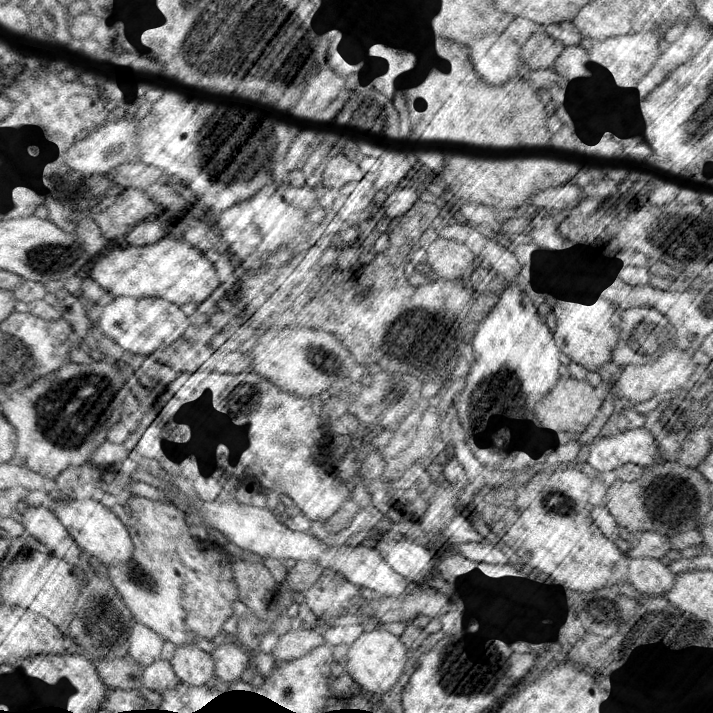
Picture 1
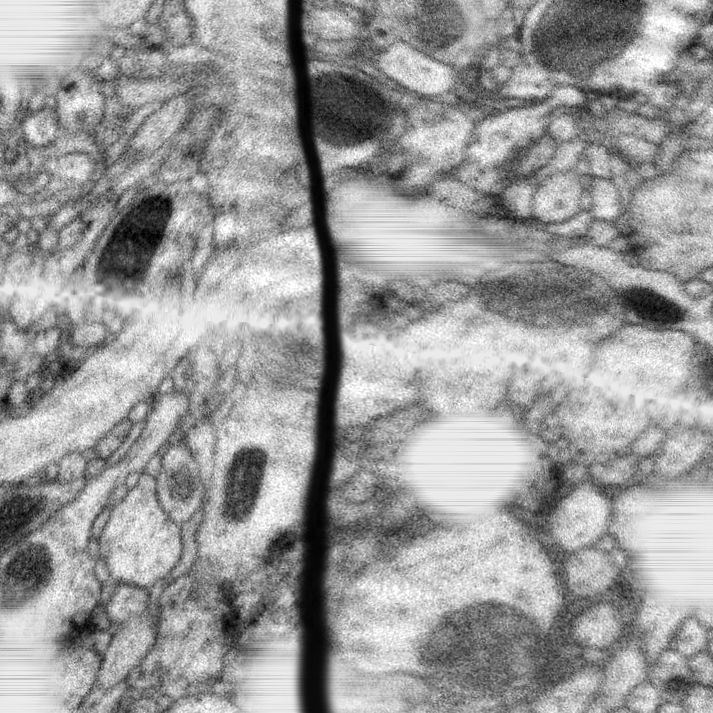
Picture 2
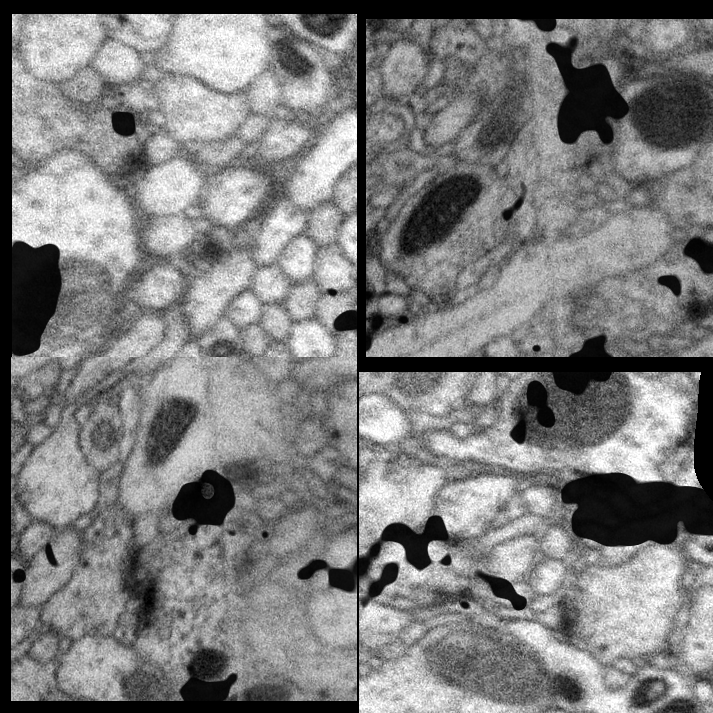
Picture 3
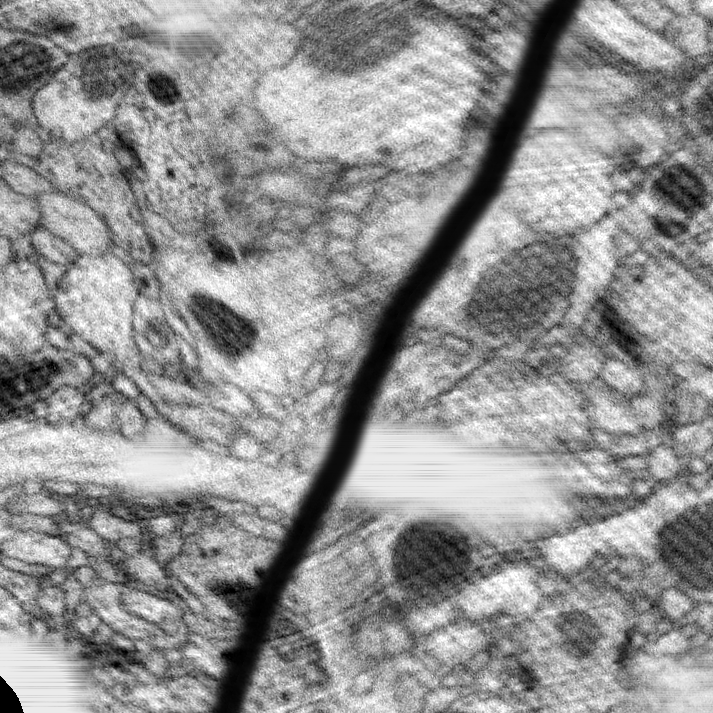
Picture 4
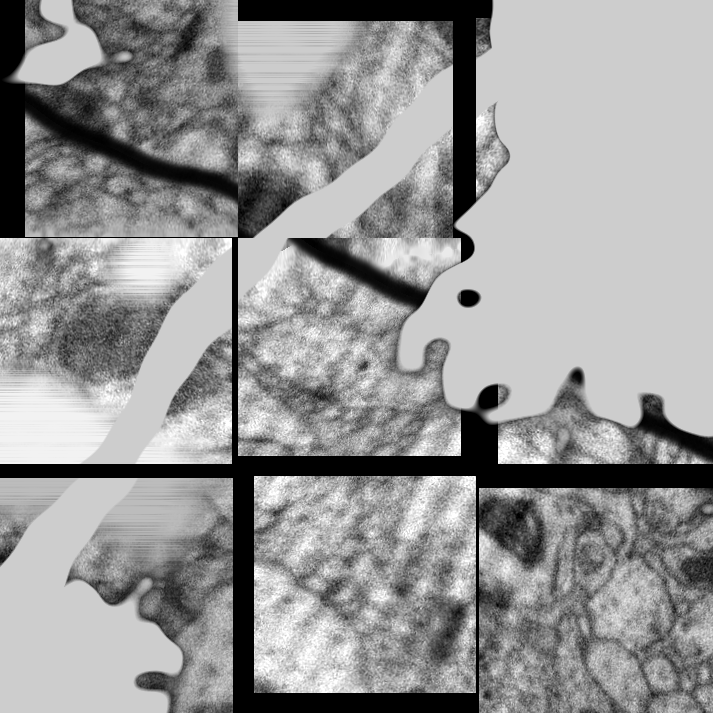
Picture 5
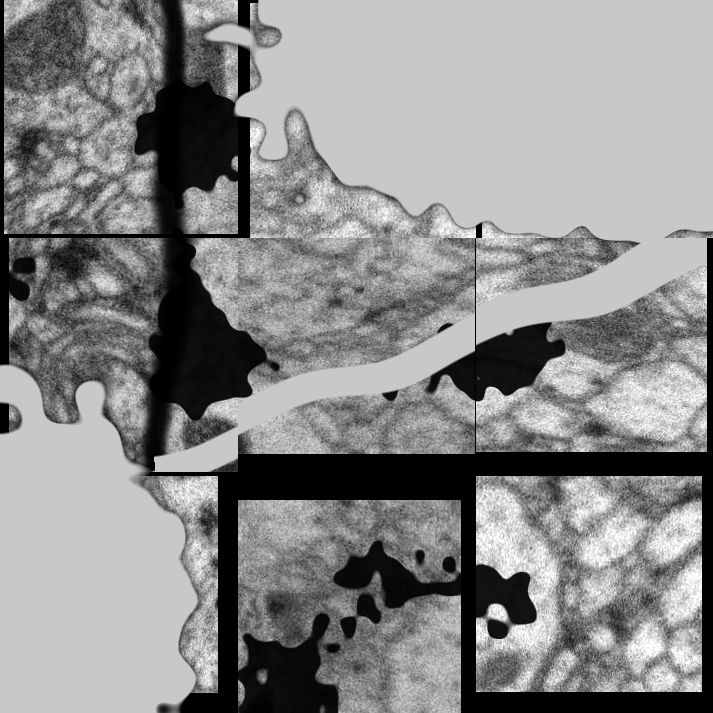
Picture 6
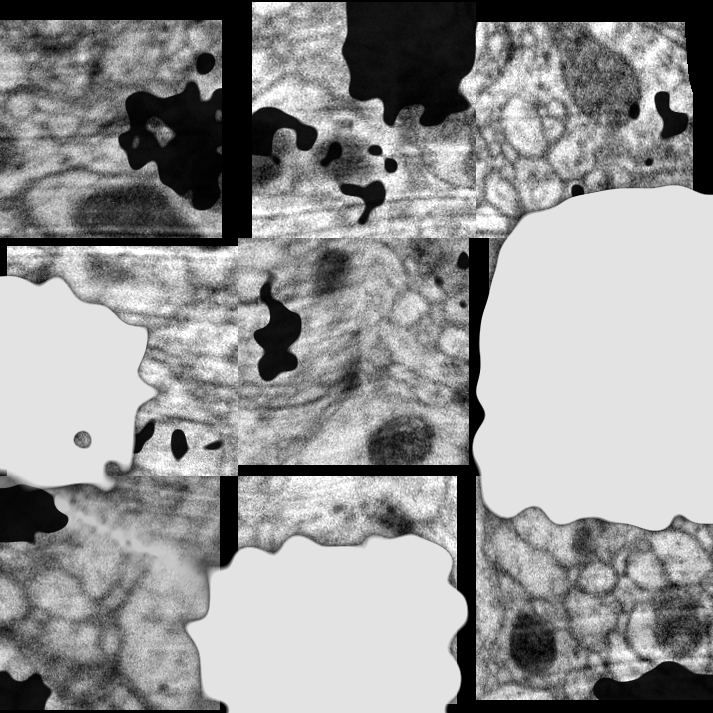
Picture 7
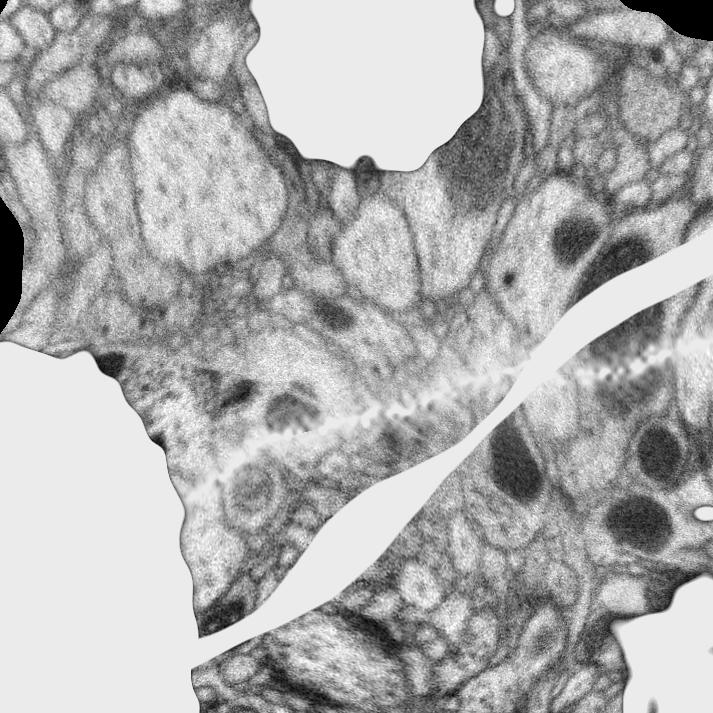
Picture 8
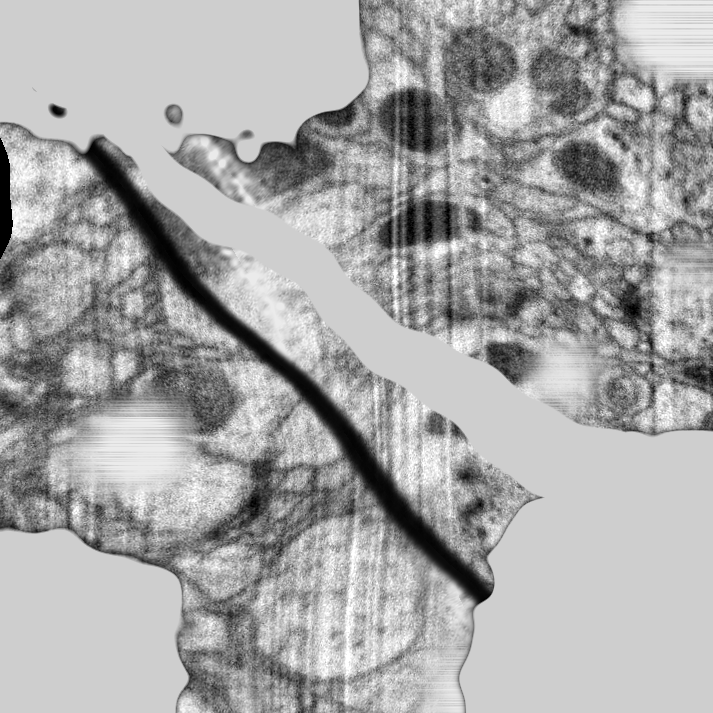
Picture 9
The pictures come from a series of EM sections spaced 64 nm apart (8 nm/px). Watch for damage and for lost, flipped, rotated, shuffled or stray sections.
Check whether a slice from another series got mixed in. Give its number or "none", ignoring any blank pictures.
1

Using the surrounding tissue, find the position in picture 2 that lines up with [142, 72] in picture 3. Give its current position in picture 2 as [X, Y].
[550, 400]

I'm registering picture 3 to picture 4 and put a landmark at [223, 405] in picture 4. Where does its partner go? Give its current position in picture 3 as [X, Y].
[135, 361]

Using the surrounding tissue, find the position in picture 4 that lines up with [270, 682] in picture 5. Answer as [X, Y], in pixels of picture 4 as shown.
[347, 75]

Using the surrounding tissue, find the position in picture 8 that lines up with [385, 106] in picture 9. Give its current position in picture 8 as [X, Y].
[660, 508]

